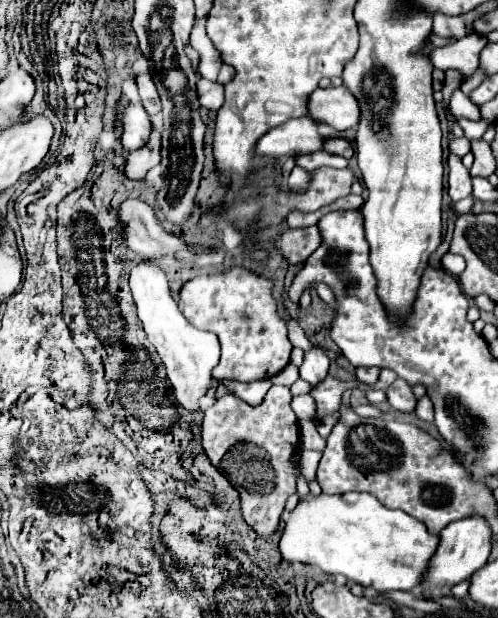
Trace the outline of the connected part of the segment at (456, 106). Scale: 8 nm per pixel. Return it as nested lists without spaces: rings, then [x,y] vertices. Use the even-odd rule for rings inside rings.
[[[456,91],[456,93],[452,95],[450,111],[452,111],[452,115],[454,115],[456,119],[458,119],[458,117],[466,117],[466,119],[470,119],[470,121],[478,121],[478,119],[480,119],[480,109],[478,109],[474,103],[470,103],[470,99],[464,97],[460,91]]]

